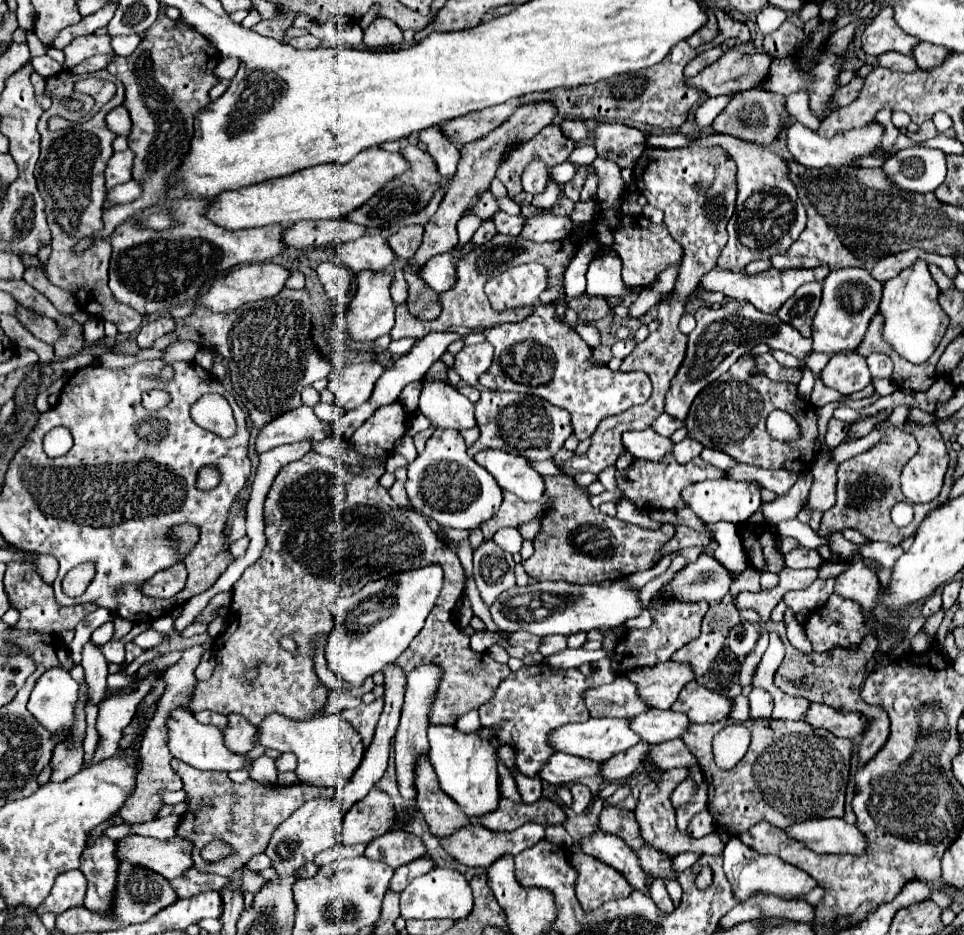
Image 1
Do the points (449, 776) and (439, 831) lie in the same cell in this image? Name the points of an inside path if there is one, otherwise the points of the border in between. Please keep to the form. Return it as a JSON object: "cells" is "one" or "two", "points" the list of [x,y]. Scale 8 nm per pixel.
{"cells":"two","points":[[428,754],[430,755],[432,766],[436,769],[440,788],[461,806],[461,811],[464,811],[465,817],[468,817],[471,823]]}

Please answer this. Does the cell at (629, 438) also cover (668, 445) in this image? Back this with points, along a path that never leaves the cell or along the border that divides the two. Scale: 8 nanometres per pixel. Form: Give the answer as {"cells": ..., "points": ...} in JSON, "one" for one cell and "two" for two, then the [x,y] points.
{"cells":"one","points":[[665,444]]}

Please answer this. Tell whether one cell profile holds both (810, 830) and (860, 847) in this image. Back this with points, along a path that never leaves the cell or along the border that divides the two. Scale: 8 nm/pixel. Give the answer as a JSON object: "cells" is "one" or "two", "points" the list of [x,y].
{"cells":"one","points":[[835,841]]}

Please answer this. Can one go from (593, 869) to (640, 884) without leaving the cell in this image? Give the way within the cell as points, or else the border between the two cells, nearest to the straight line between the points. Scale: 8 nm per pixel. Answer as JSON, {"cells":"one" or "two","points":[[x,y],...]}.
{"cells":"two","points":[[579,845],[586,854],[594,856],[594,858],[609,864],[618,872],[621,872],[625,879],[635,888],[636,892]]}

